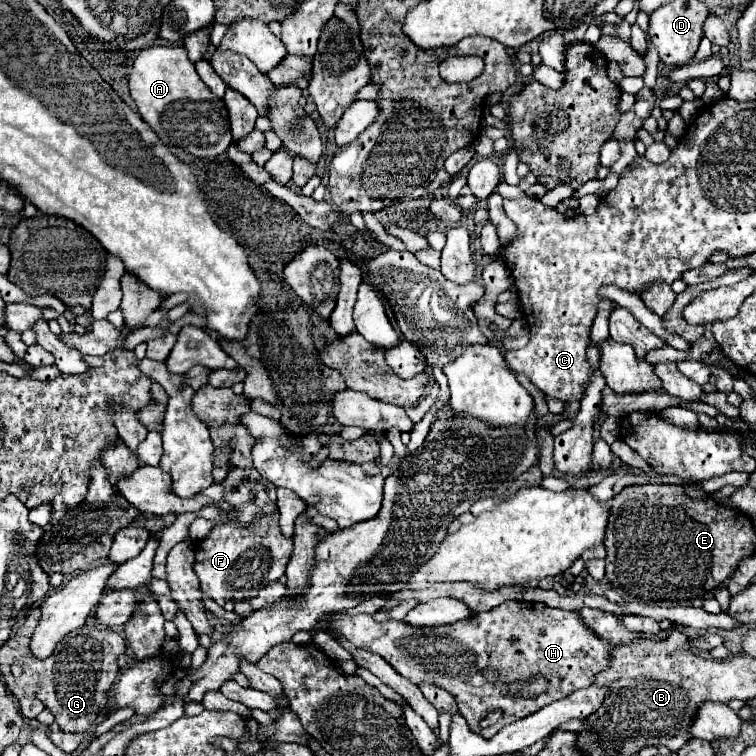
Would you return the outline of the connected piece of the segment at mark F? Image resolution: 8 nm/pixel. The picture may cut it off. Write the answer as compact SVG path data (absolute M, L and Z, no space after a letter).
M223 524L213 528L211 534L195 546L195 574L199 576L201 590L221 606L227 600L255 598L261 588L285 574L285 566L293 552L293 540L285 538L279 528L273 532L255 526L255 532L257 534L251 534L233 524Z

